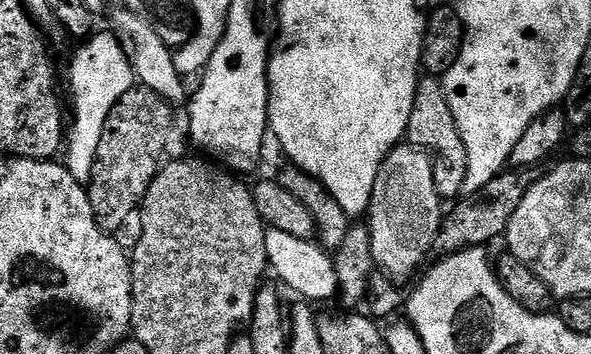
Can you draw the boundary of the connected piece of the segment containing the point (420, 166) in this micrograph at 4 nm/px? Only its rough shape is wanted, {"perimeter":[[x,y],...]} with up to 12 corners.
{"perimeter":[[425,150],[380,164],[368,211],[375,267],[427,265],[442,227]]}

